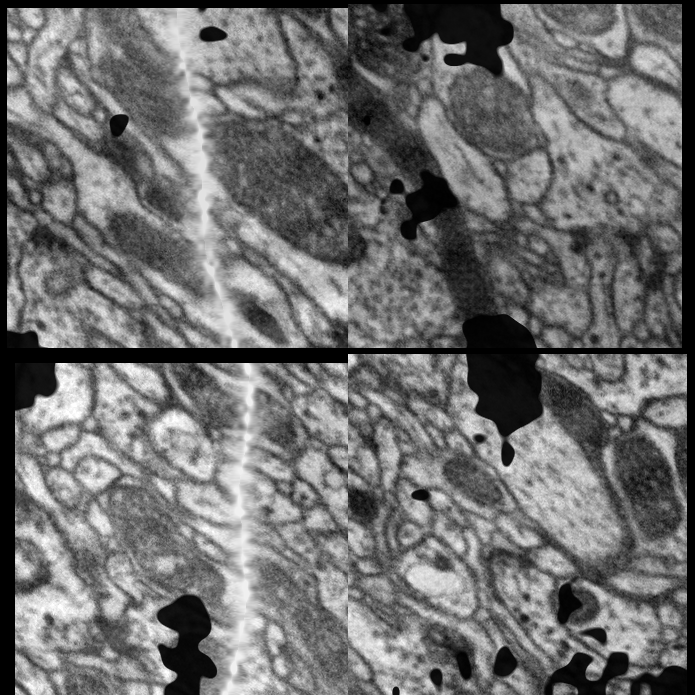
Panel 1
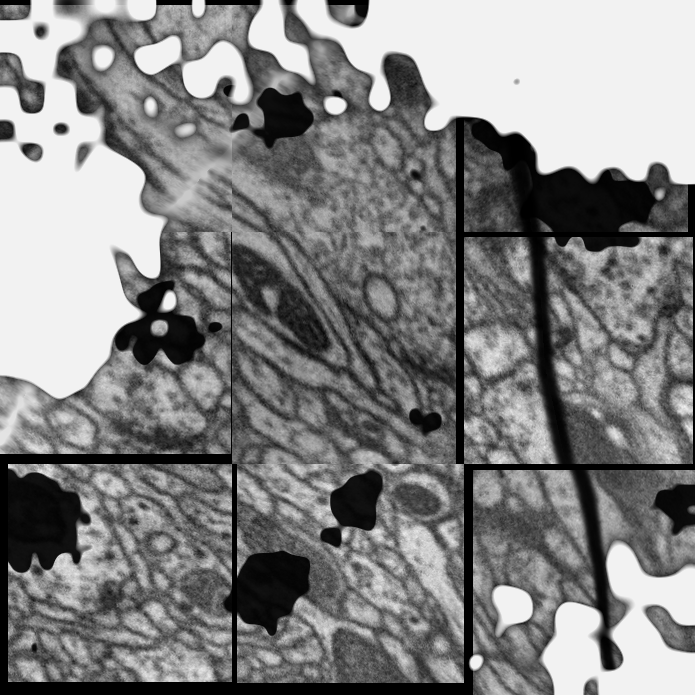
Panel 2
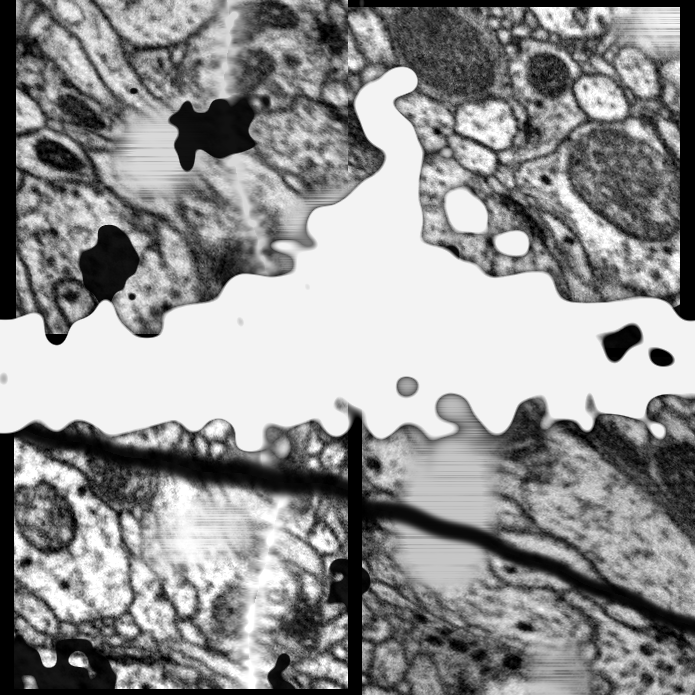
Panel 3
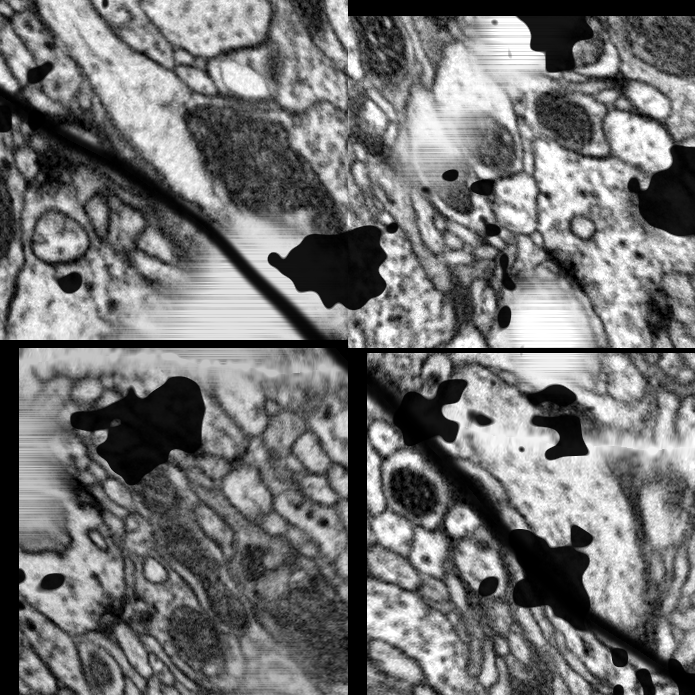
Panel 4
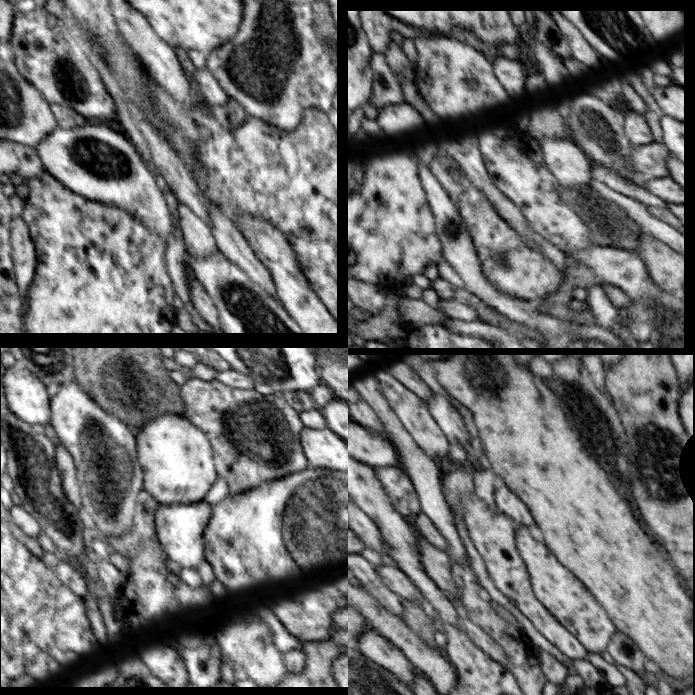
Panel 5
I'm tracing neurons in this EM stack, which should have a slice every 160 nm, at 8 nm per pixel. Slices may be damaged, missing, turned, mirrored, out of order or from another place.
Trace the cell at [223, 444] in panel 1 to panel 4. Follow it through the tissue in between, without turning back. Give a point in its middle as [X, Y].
[283, 431]

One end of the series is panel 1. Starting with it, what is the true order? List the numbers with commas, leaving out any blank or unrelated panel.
1, 4, 2, 5, 3

